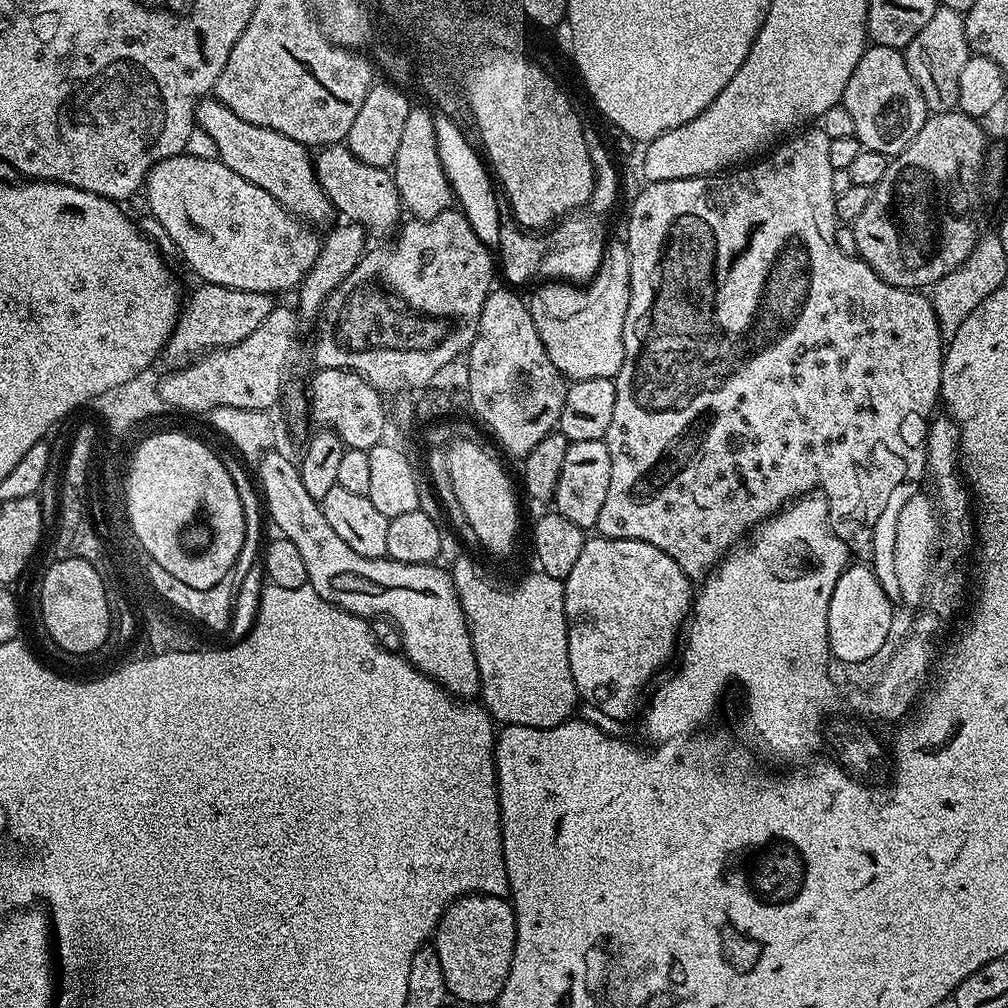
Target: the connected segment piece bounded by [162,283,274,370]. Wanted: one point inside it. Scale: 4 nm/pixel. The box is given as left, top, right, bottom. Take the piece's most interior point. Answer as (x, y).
(215, 316)

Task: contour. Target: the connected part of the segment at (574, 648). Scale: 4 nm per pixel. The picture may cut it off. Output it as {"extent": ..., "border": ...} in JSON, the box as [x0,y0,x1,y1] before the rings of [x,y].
{"extent":[562,534,694,720],"border":[[[596,534],[592,537],[585,539],[584,545],[582,546],[582,554],[578,554],[578,562],[574,562],[574,570],[570,570],[570,574],[566,579],[562,582],[564,585],[564,613],[566,614],[566,618],[568,619],[568,657],[570,658],[570,674],[574,678],[574,682],[576,683],[576,691],[579,693],[581,697],[584,696],[589,700],[590,703],[593,704],[594,707],[597,708],[598,711],[601,712],[604,716],[609,716],[612,720],[628,720],[632,715],[639,713],[642,708],[642,701],[645,699],[644,696],[644,687],[647,686],[648,683],[651,685],[653,683],[652,675],[655,674],[659,668],[664,668],[668,664],[668,659],[675,657],[678,652],[678,644],[676,648],[676,639],[681,639],[682,629],[685,627],[686,621],[689,619],[690,613],[692,611],[692,602],[694,599],[694,584],[693,581],[680,569],[678,566],[678,562],[674,562],[674,558],[670,558],[670,554],[666,554],[662,550],[658,550],[658,546],[650,546],[650,542],[638,542],[637,540],[608,540],[606,537]]]}

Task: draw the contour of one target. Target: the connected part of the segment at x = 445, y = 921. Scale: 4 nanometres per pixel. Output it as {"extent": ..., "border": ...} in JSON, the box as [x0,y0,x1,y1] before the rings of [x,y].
{"extent":[434,894,516,1005],"border":[[[473,894],[454,901],[442,914],[434,933],[434,947],[438,962],[442,962],[449,997],[464,1004],[495,1005],[508,981],[515,945],[516,915],[505,897]]]}

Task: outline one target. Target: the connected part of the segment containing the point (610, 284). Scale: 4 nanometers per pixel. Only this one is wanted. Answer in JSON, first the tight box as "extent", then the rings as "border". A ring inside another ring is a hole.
{"extent":[527,239,630,382],"border":[[[623,239],[612,242],[605,247],[600,269],[588,283],[581,286],[579,283],[544,282],[532,300],[527,301],[528,313],[534,318],[534,330],[538,330],[538,338],[542,338],[550,362],[554,362],[561,376],[572,382],[586,378],[611,380],[619,374],[624,361],[624,323],[630,306],[630,258]]]}

